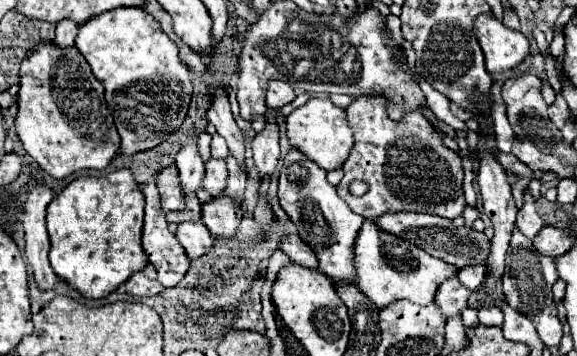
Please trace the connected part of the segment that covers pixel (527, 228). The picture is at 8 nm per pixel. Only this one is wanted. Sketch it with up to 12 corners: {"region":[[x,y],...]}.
{"region":[[525,195],[517,215],[519,231],[535,239],[543,225],[537,225],[535,199]]}

